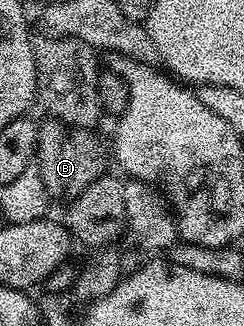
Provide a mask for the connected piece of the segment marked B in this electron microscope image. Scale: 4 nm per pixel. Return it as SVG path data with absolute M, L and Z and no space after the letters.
M50 117L49 122L41 122L37 128L37 156L35 163L46 185L50 199L62 198L68 204L94 180L106 173L105 154L101 142L88 129L68 126L58 118Z

